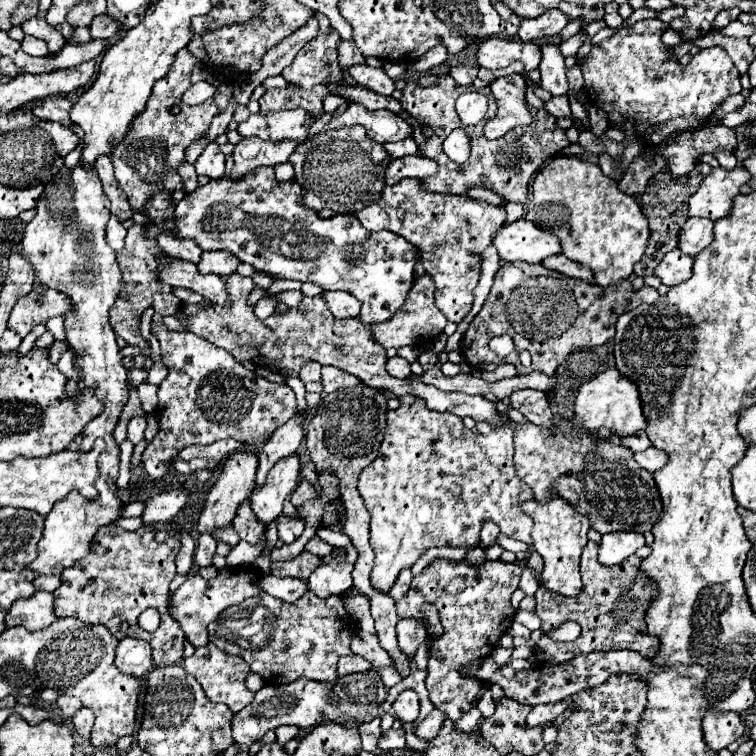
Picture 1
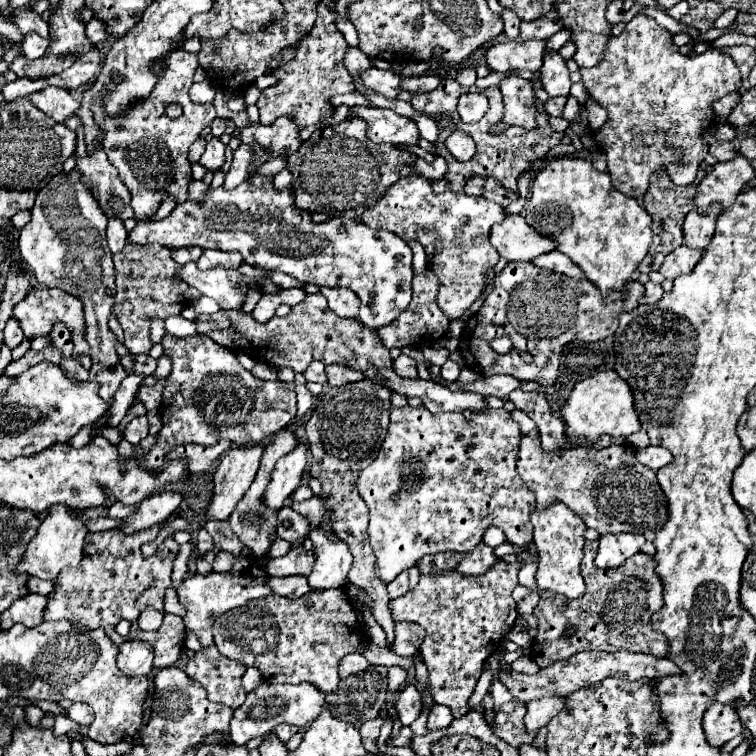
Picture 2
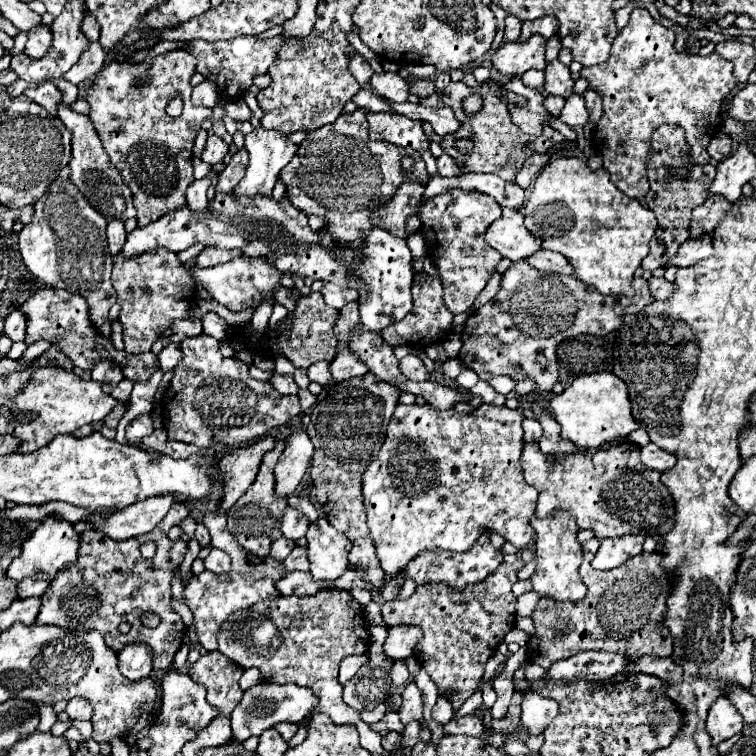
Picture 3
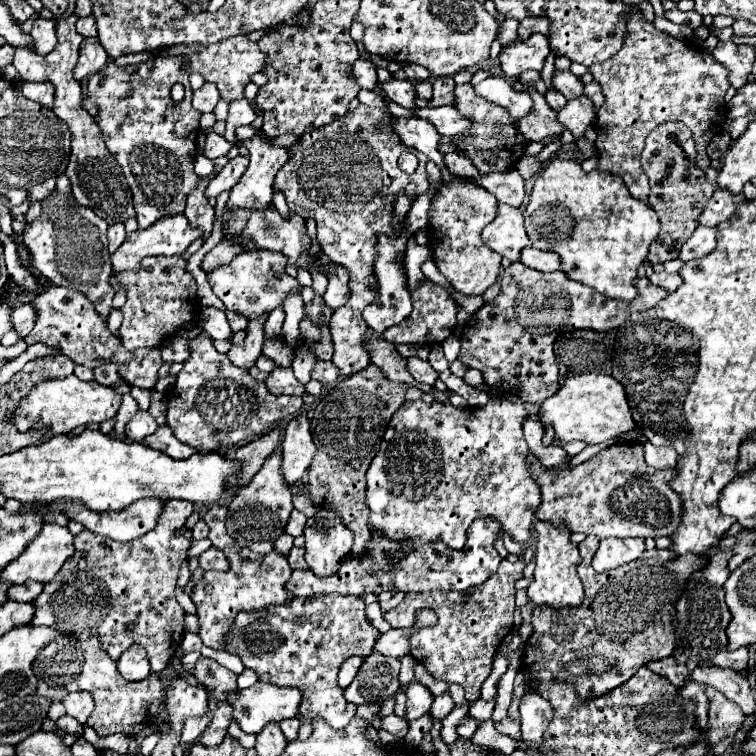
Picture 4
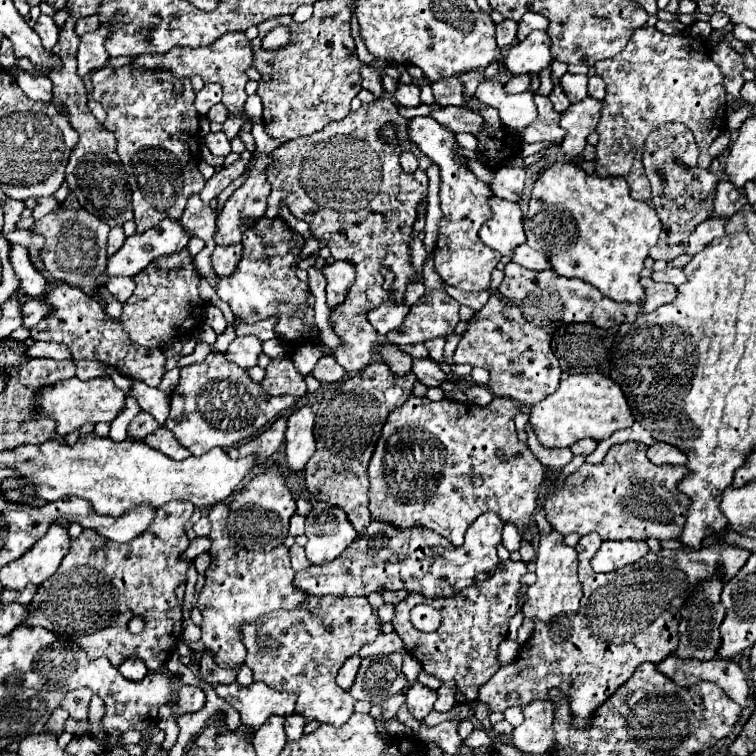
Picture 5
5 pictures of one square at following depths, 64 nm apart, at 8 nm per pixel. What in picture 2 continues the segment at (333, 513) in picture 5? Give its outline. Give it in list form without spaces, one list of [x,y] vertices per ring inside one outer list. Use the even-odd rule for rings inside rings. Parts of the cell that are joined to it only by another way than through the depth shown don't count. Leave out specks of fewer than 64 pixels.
[[[316,526],[310,532],[310,540],[314,544],[314,568],[308,576],[308,582],[314,590],[326,588],[342,588],[348,578],[348,570],[352,564],[352,554],[344,540],[328,538],[332,534],[330,528]]]

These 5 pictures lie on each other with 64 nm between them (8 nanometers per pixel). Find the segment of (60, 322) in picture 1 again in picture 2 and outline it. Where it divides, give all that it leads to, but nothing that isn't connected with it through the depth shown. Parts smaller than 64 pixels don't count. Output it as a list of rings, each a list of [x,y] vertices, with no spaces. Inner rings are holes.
[[[56,324],[54,326],[54,332],[52,332],[52,344],[54,348],[58,348],[64,354],[72,354],[72,340],[70,340],[70,332],[62,326],[62,324]]]

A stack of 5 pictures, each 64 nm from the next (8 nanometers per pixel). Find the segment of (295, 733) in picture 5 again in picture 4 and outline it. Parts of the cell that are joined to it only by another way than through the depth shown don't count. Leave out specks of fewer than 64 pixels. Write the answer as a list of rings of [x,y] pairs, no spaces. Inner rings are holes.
[[[298,718],[280,722],[280,730],[284,732],[284,736],[286,736],[288,740],[296,740],[296,738],[298,738],[298,728],[300,728],[300,720],[298,720]]]

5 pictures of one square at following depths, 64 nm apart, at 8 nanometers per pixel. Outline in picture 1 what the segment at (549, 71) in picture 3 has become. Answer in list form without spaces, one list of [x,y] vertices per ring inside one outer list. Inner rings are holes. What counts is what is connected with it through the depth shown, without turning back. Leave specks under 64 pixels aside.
[[[542,44],[542,62],[540,62],[540,86],[548,90],[552,96],[568,94],[568,80],[566,80],[566,66],[564,56],[556,44]]]

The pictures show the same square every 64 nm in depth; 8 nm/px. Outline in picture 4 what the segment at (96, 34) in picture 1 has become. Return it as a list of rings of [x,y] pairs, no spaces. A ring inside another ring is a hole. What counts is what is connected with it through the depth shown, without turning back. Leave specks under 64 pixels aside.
[[[94,16],[78,18],[76,30],[78,30],[78,34],[82,34],[82,36],[96,36],[96,20],[94,20]]]

